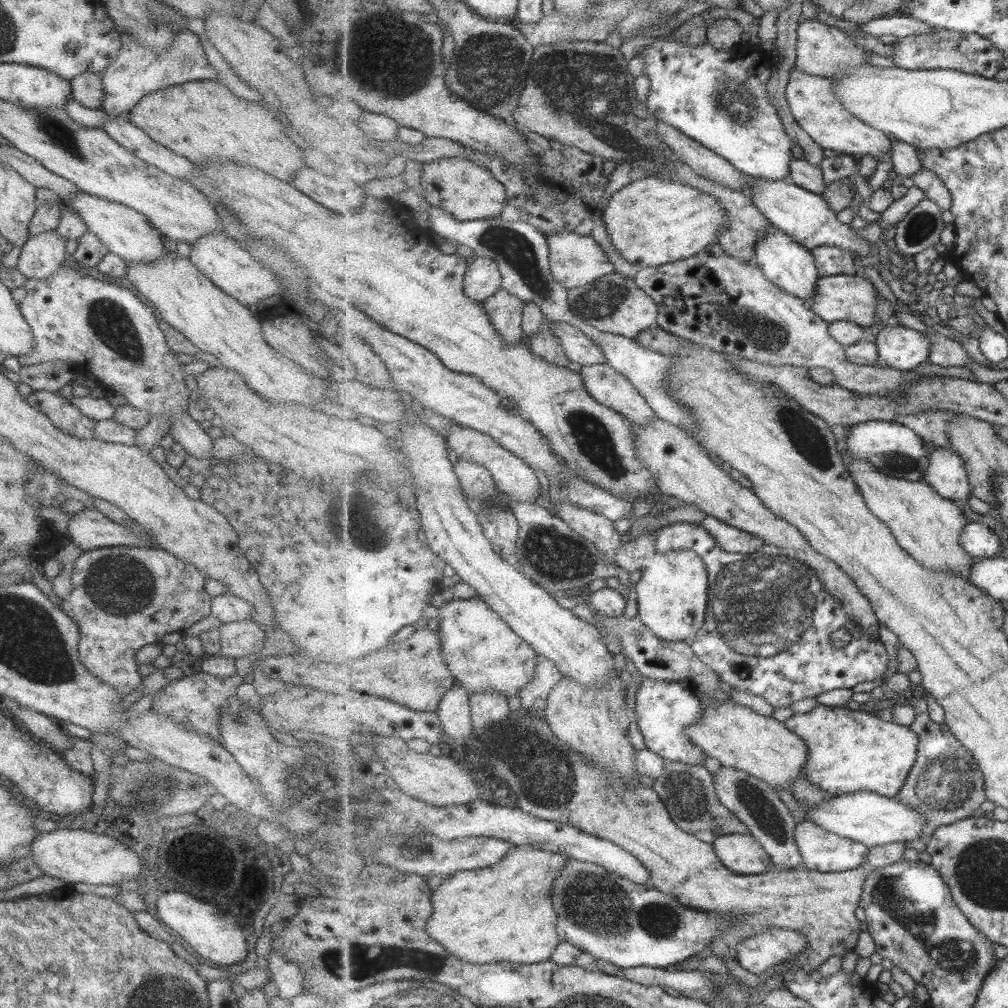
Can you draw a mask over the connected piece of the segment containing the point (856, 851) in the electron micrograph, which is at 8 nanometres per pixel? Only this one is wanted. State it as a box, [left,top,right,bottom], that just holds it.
[795,820,871,873]

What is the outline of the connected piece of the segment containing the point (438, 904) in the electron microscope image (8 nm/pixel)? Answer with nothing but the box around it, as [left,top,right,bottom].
[429,845,570,964]

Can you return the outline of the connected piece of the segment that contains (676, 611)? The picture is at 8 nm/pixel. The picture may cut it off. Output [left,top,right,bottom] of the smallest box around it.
[636,550,709,642]

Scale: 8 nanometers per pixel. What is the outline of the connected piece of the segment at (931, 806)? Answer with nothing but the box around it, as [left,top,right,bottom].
[895,697,988,841]

